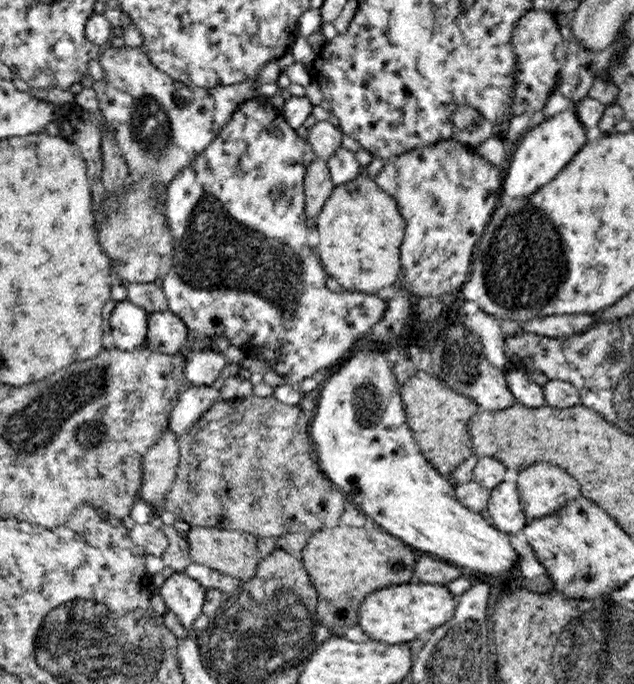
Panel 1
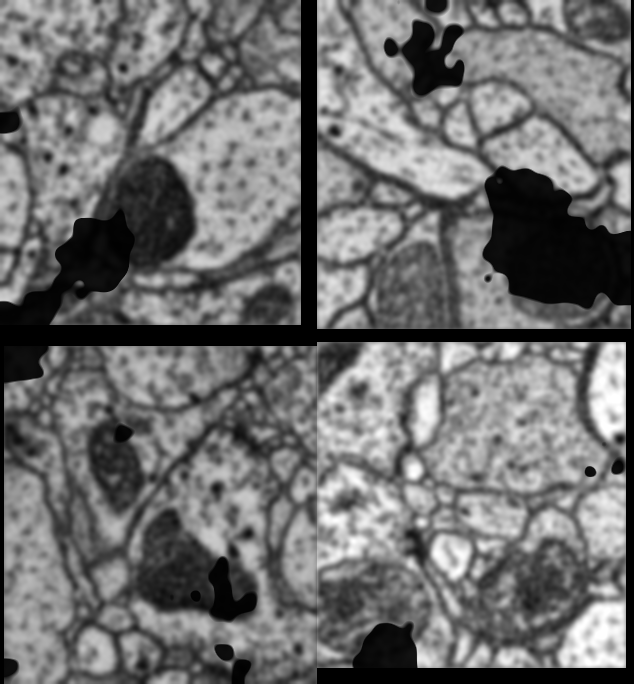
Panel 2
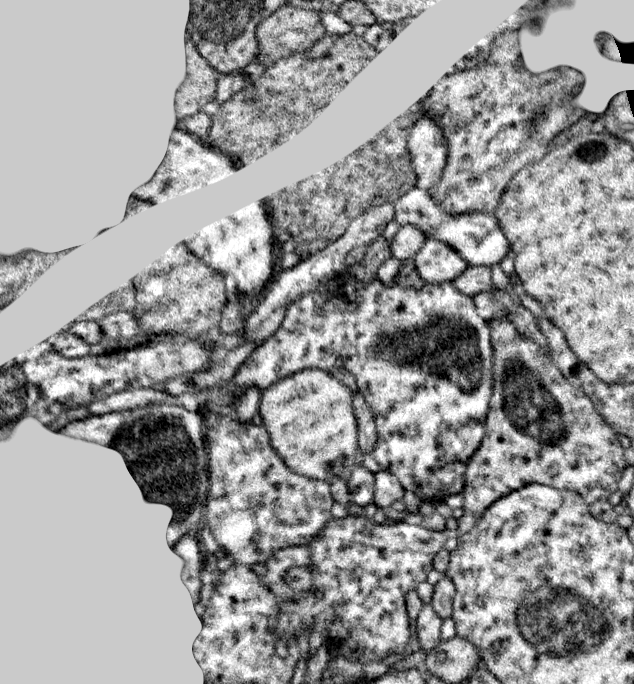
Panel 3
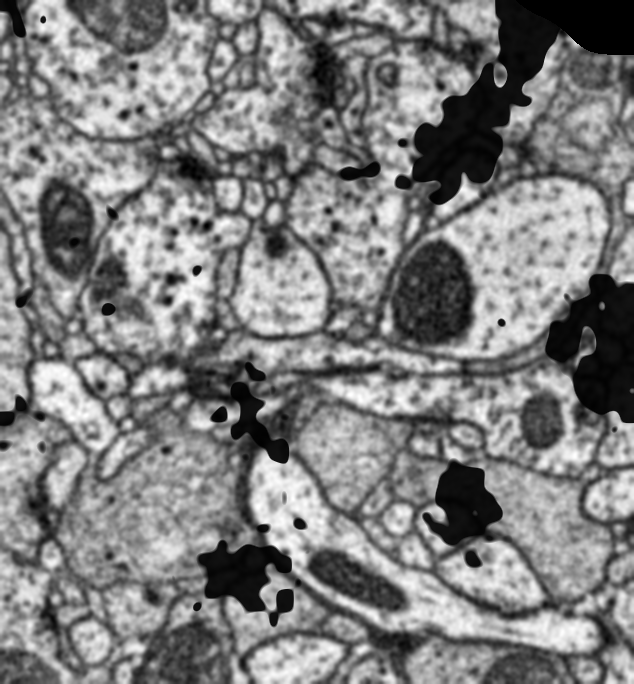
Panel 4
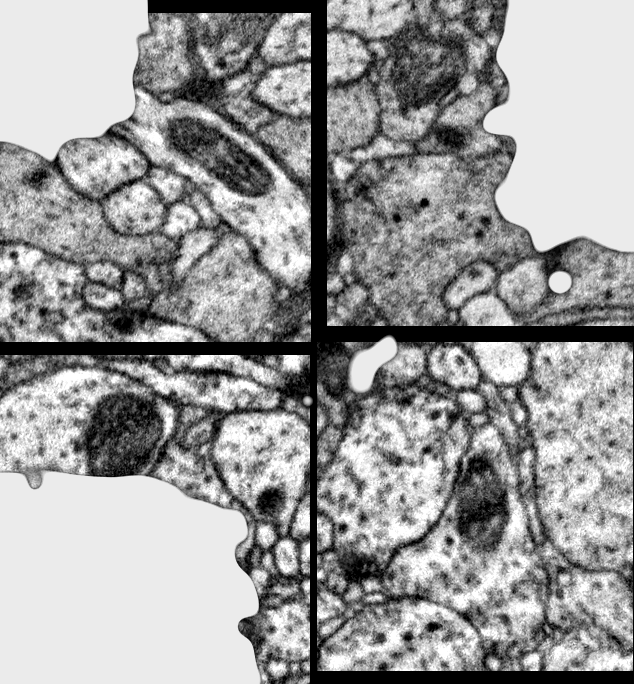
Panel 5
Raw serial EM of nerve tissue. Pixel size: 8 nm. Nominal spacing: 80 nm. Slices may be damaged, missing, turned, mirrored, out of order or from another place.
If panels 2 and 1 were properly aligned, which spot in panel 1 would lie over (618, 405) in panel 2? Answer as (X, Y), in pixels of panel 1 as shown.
(352, 445)

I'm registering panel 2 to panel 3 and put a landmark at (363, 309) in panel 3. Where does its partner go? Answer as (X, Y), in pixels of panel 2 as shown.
(237, 635)

